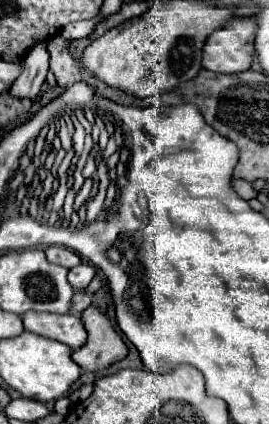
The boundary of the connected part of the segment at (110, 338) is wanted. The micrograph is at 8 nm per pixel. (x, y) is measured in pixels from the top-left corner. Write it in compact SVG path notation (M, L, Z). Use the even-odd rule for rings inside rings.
M86 308L82 312L84 326L88 330L88 340L82 348L74 350L72 360L88 372L100 372L126 358L128 348L122 342L120 334L112 328L108 316L98 308Z

